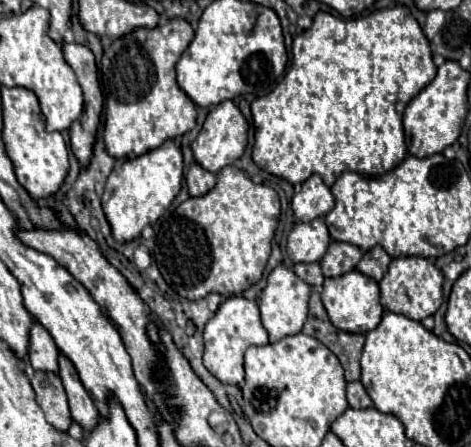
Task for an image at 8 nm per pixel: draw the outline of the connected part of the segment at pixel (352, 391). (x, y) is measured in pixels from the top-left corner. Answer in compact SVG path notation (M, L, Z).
M350 382L348 390L346 390L346 398L348 398L348 406L362 410L362 408L370 408L372 400L368 398L364 386L360 382Z

